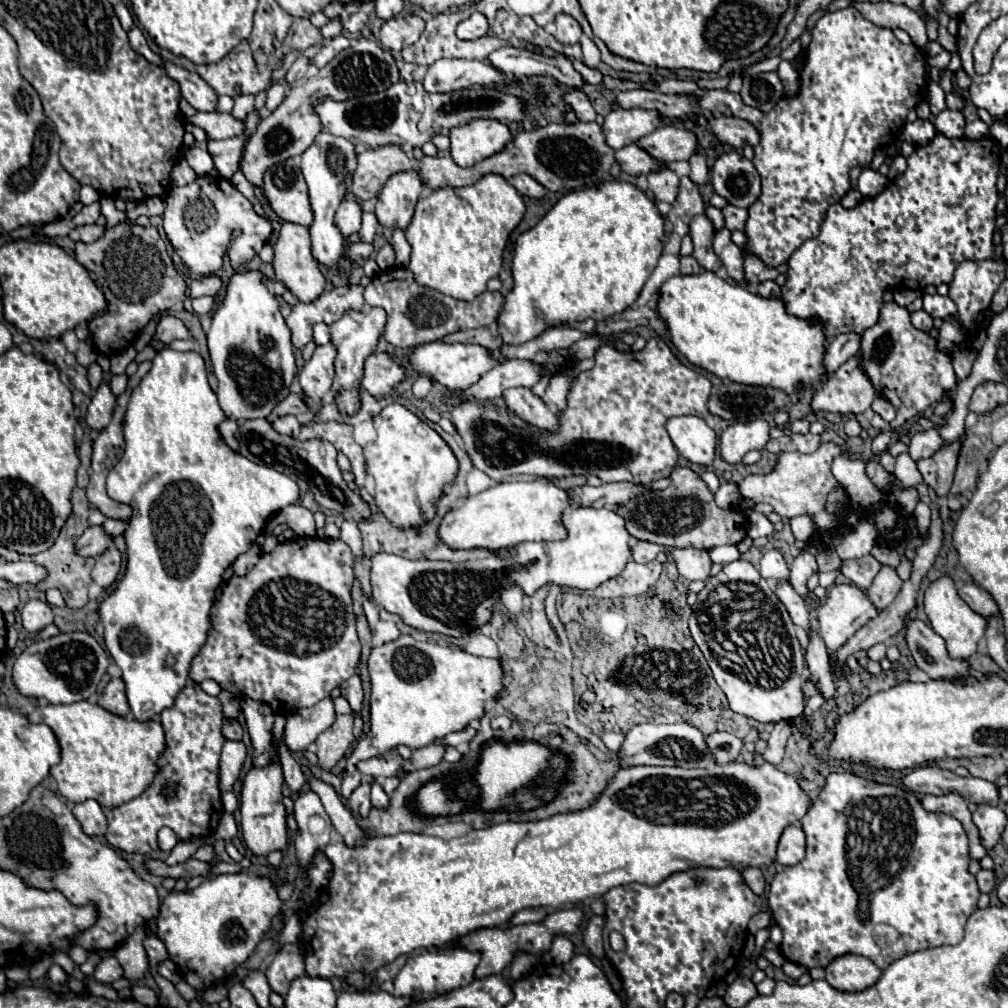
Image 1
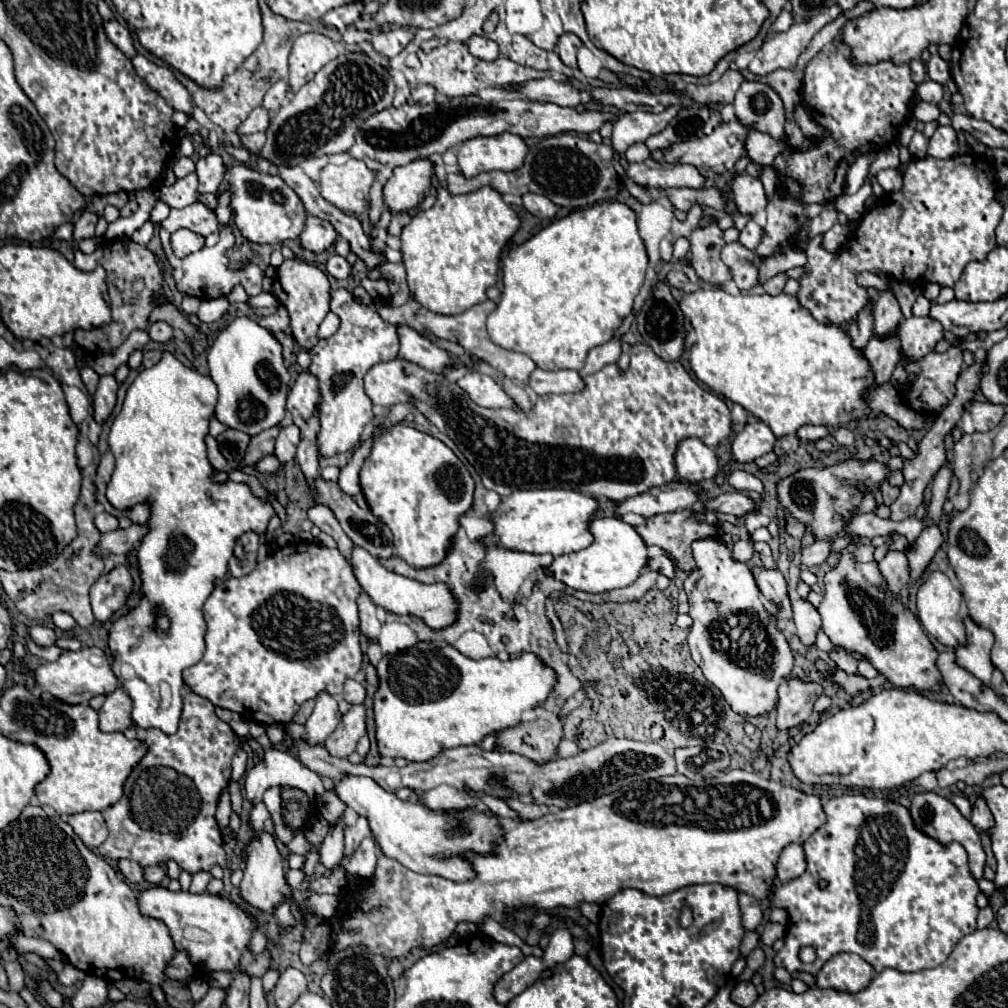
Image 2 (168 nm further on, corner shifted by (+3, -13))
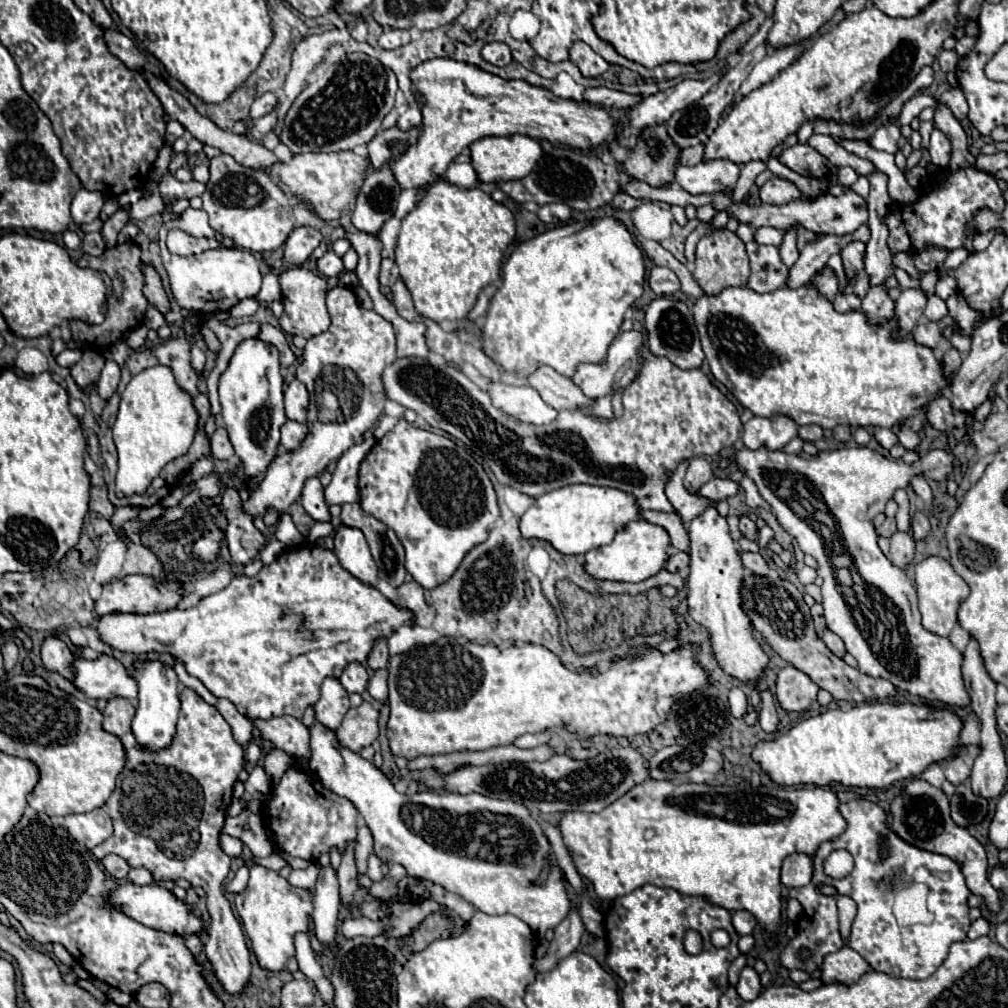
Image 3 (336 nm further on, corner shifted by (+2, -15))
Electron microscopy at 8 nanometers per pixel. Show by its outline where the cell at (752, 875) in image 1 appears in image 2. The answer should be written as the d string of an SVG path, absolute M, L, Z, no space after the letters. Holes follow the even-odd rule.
M740 893L738 897L738 903L740 903L740 913L742 913L742 925L746 931L754 931L760 921L762 921L762 911L760 911L760 905L754 897L746 895L746 893Z

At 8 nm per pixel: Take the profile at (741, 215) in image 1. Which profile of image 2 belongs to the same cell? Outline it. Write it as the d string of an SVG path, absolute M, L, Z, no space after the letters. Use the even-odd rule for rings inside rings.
M750 221L742 231L740 231L740 243L746 245L748 249L756 249L758 243L762 239L762 227L756 225L754 221Z

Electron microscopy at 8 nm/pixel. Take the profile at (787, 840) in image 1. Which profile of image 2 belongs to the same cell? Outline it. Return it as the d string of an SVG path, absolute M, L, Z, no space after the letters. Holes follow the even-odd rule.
M788 845L784 847L780 861L778 861L778 879L782 883L792 881L800 877L806 871L806 859L804 859L804 849L802 845Z

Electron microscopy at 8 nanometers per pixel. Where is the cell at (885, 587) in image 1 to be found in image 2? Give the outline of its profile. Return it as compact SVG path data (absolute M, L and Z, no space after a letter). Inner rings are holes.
M888 551L878 565L880 565L882 575L888 581L888 589L896 595L900 591L904 591L904 587L910 581L910 565L908 565L906 553L904 551Z

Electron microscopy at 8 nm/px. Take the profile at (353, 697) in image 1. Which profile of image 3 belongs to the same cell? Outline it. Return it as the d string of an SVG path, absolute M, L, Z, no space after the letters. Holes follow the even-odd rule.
M351 663L343 675L339 677L343 689L351 695L351 693L363 693L367 689L367 681L369 681L369 675L367 675L367 669L365 665L359 665L359 663Z

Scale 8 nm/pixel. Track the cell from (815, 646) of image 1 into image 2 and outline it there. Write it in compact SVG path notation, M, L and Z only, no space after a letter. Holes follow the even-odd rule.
M794 599L792 609L794 609L794 623L796 623L796 629L798 629L798 637L806 645L814 645L816 631L822 625L820 613L816 611L814 605L810 605L804 599Z

